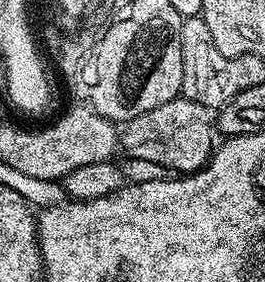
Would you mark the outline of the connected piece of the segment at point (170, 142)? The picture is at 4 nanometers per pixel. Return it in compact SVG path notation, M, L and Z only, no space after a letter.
M184 97L167 101L159 109L139 113L139 117L124 124L119 131L119 155L125 158L125 177L134 183L192 175L208 163L218 143L214 112Z

